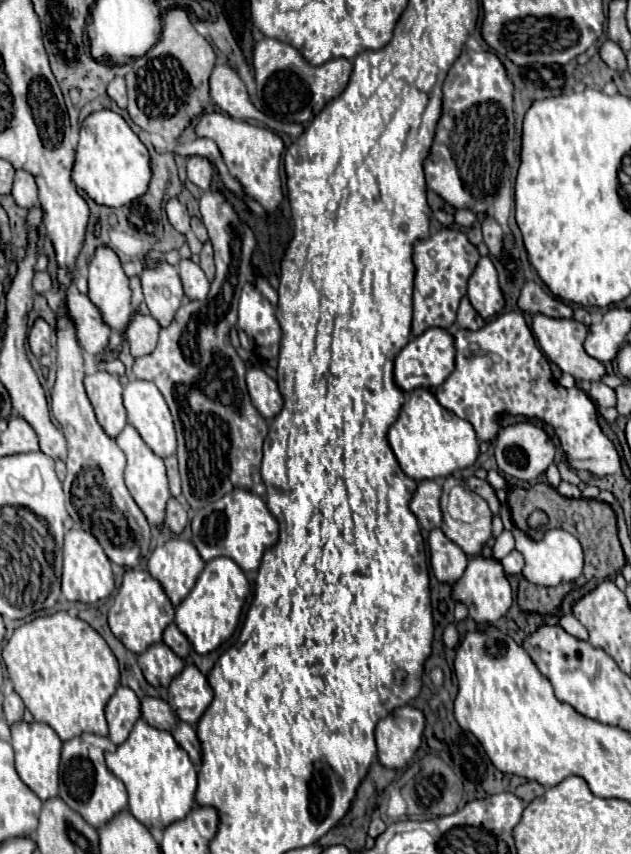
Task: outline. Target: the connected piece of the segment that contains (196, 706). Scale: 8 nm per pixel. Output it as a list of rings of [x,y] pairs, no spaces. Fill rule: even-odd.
[[[187,665],[169,685],[169,703],[177,717],[189,725],[197,725],[211,701],[213,689],[195,665]]]

